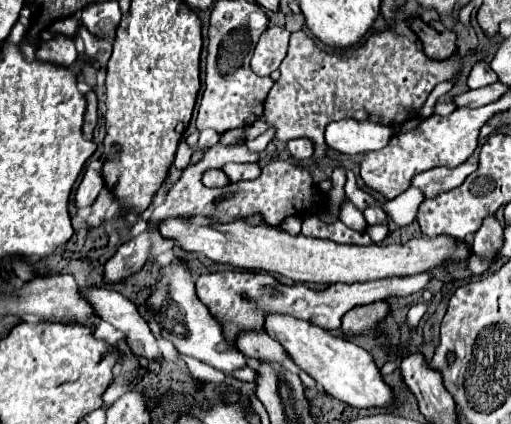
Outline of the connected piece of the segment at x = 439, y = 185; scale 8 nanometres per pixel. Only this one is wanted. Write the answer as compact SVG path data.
M474 154L468 162L464 162L462 166L456 166L456 168L438 166L438 168L426 170L426 172L414 176L412 186L420 188L426 194L426 198L432 198L440 192L446 192L446 190L452 190L454 186L460 186L466 180L466 176L472 174L476 168L478 168L478 154Z

